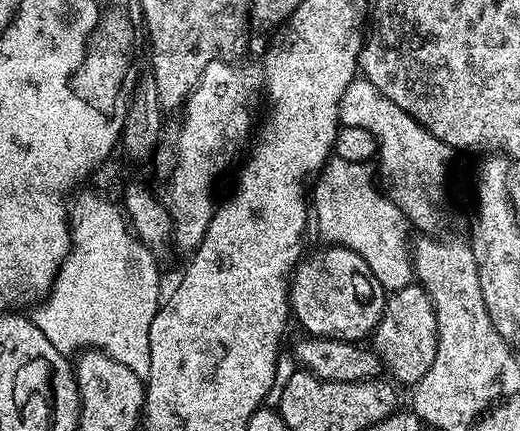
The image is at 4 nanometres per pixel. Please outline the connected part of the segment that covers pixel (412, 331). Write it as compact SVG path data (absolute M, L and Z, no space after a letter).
M419 283L406 285L387 298L384 313L371 334L370 345L393 382L415 383L430 371L436 354L436 312Z

